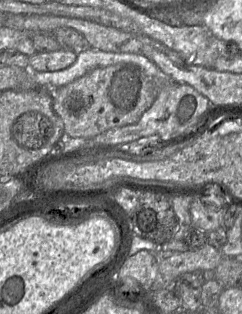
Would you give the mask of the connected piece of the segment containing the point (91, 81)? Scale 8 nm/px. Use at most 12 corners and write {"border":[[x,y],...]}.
{"border":[[132,64],[52,89],[67,138],[136,123],[159,87]]}

